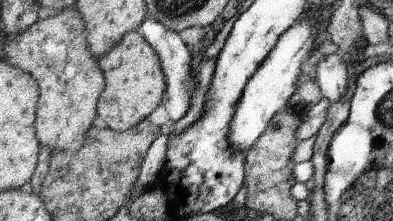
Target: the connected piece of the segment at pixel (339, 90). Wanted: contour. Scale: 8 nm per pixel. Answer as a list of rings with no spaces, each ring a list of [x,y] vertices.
[[[340,52],[331,54],[321,61],[317,67],[316,84],[321,90],[322,97],[327,97],[330,104],[342,100],[348,93],[348,67],[341,59]]]

